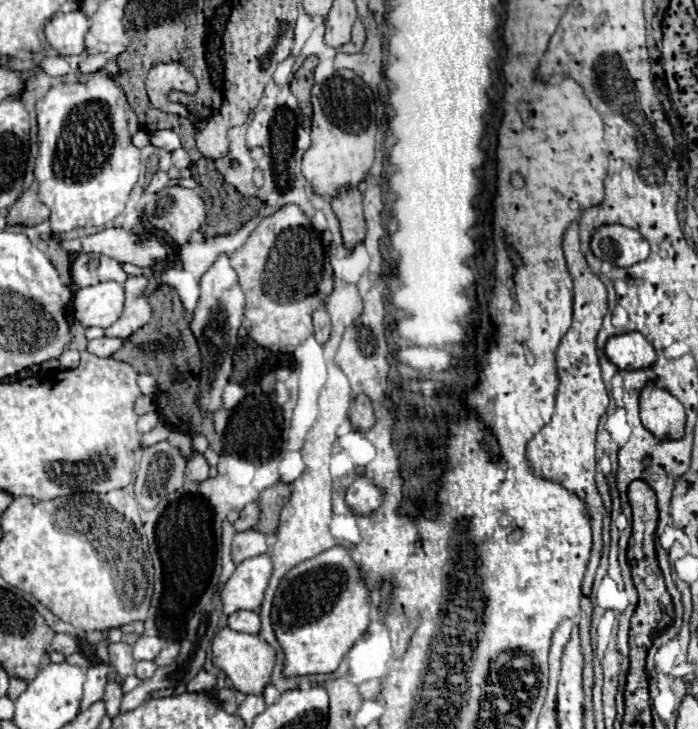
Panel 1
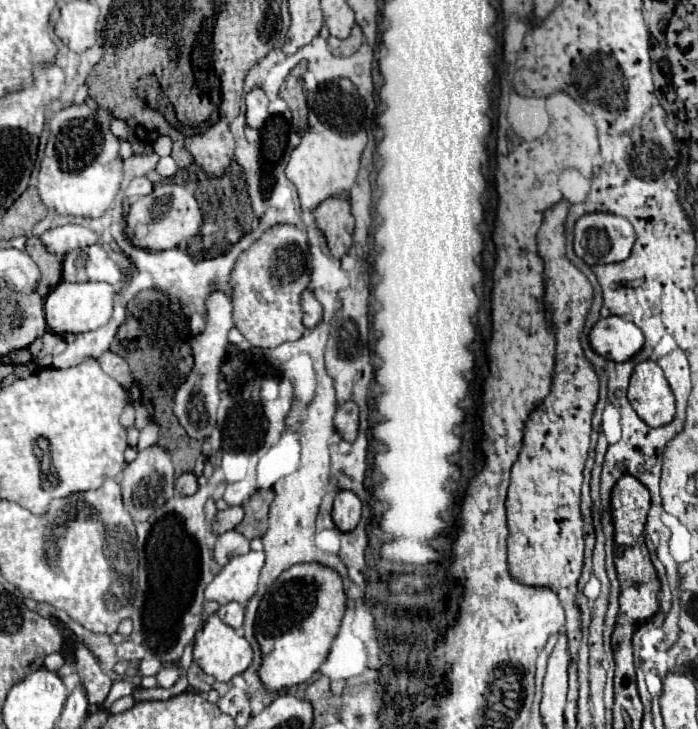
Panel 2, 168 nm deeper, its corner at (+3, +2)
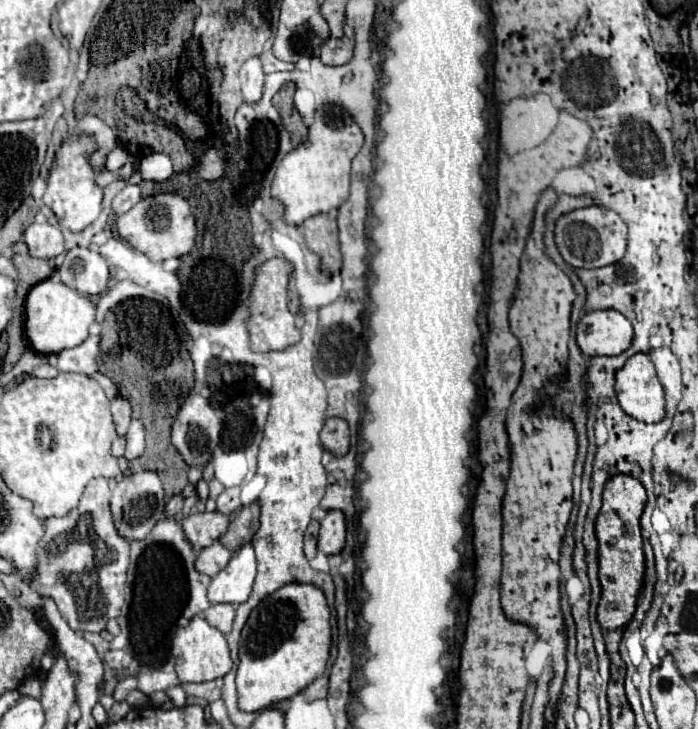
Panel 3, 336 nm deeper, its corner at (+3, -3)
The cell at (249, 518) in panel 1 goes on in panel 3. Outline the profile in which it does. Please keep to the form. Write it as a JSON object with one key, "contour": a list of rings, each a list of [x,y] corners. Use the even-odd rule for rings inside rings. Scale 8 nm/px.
{"contour":[[[219,511],[213,513],[195,513],[183,519],[183,529],[185,529],[185,537],[189,537],[193,549],[205,549],[209,547],[213,541],[217,541],[221,535],[227,533],[229,529],[229,515],[223,515]]]}

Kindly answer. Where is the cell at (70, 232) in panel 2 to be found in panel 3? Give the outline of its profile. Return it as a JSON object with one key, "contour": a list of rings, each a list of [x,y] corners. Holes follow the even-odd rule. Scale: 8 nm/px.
{"contour":[[[33,223],[25,233],[23,241],[29,247],[31,257],[53,259],[65,251],[63,231],[49,223]]]}

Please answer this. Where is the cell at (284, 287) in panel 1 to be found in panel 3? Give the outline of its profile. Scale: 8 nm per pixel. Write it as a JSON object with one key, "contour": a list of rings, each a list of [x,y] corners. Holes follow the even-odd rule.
{"contour":[[[285,257],[267,259],[263,265],[255,269],[255,281],[249,295],[249,321],[247,331],[251,339],[251,349],[265,353],[265,351],[281,351],[301,339],[301,331],[297,327],[297,317],[287,307],[287,285],[293,273],[293,265]]]}

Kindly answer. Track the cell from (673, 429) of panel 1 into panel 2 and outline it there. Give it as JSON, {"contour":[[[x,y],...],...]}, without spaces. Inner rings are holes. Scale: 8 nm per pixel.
{"contour":[[[643,360],[635,366],[627,388],[627,400],[645,424],[651,428],[669,424],[675,416],[675,398],[655,360]]]}

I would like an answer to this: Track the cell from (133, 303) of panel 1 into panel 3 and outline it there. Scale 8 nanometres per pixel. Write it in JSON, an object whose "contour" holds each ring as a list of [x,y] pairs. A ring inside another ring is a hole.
{"contour":[[[91,335],[89,339],[85,339],[81,345],[73,347],[73,349],[65,349],[61,351],[57,369],[59,371],[75,371],[75,373],[85,373],[85,375],[93,375],[99,371],[99,341],[101,335]]]}

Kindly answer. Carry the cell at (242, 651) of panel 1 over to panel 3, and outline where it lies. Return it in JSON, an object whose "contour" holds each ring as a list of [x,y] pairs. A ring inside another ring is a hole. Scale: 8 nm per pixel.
{"contour":[[[193,617],[193,621],[185,629],[177,629],[177,633],[173,635],[171,653],[175,655],[175,671],[179,675],[179,681],[183,683],[203,683],[221,679],[233,667],[225,635],[219,629],[213,629],[203,617]]]}

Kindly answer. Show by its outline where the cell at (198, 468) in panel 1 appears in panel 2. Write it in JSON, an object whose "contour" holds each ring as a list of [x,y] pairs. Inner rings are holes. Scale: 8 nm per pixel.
{"contour":[[[181,474],[175,482],[175,492],[181,496],[191,496],[197,492],[197,476],[195,474]]]}

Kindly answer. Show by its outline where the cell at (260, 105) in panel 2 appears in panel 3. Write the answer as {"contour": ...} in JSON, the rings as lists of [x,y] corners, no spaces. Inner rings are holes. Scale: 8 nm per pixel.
{"contour":[[[257,57],[245,61],[241,71],[239,71],[239,79],[241,79],[243,101],[247,105],[257,103],[263,95],[263,79],[265,79],[265,73],[261,69],[261,61]]]}

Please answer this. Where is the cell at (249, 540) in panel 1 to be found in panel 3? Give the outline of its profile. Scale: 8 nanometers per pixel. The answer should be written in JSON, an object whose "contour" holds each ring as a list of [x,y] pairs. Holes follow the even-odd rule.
{"contour":[[[215,541],[213,545],[201,549],[199,557],[197,557],[197,571],[209,575],[213,573],[213,577],[231,561],[233,551],[229,547],[225,547],[223,543]]]}

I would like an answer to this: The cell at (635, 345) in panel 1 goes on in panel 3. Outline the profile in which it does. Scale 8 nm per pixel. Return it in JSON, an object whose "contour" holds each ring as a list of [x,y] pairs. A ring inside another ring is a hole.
{"contour":[[[613,309],[593,311],[581,317],[577,345],[589,357],[621,355],[633,343],[633,325]]]}

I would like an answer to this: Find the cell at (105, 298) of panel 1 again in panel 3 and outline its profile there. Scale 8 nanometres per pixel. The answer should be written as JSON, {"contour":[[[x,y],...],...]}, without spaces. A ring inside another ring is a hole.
{"contour":[[[49,277],[49,281],[41,281],[41,285],[35,285],[25,301],[25,335],[29,339],[29,345],[37,353],[59,353],[61,349],[69,349],[79,345],[89,337],[91,327],[95,325],[97,317],[97,303],[77,293],[75,289],[67,287],[59,281],[59,277]]]}

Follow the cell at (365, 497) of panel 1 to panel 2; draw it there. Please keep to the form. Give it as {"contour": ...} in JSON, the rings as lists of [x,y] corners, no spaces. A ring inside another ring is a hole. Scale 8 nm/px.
{"contour":[[[351,490],[337,492],[331,518],[333,518],[337,530],[351,532],[361,518],[361,500]]]}

